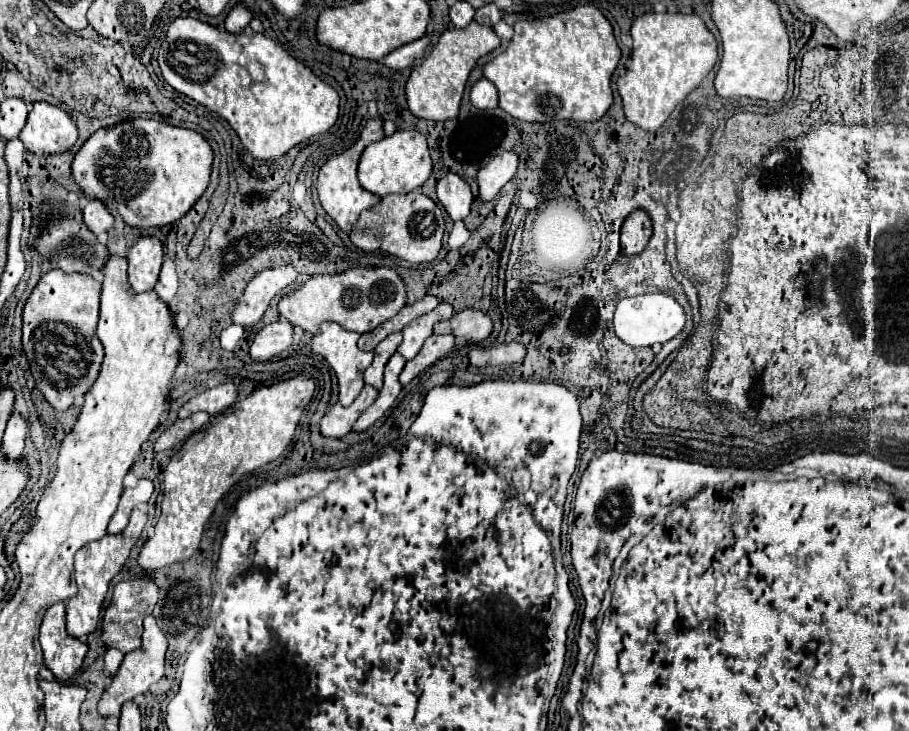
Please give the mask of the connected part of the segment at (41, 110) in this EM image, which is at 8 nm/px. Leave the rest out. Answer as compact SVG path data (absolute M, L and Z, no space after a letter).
M39 101L33 103L19 139L35 155L53 155L75 145L77 127L63 109Z

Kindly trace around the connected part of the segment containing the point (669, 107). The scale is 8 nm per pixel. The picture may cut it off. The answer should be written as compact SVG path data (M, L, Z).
M645 13L637 17L631 25L631 37L633 37L633 53L631 53L631 65L627 67L625 75L617 79L617 91L623 99L623 113L627 121L633 125L655 131L659 129L673 109L709 75L709 71L717 63L717 41L711 35L711 31L705 27L705 23L697 15L683 15L683 13Z

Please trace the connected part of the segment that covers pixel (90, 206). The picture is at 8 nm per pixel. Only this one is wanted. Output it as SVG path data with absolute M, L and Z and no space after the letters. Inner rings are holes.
M91 199L85 207L83 207L83 221L85 225L95 233L103 233L103 231L109 231L113 227L113 215L105 209L105 205L97 199Z

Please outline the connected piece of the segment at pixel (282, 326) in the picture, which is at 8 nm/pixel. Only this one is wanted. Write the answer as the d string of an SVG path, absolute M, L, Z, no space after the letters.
M279 319L271 325L265 325L257 331L249 355L253 361L269 361L275 355L287 351L293 343L293 325L285 319Z

